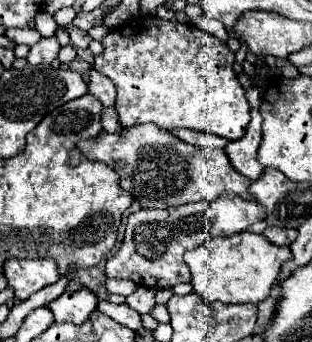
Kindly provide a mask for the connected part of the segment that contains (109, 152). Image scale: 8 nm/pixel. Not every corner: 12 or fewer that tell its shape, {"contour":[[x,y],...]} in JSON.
{"contour":[[158,126],[82,140],[142,208],[252,198],[224,150]]}

